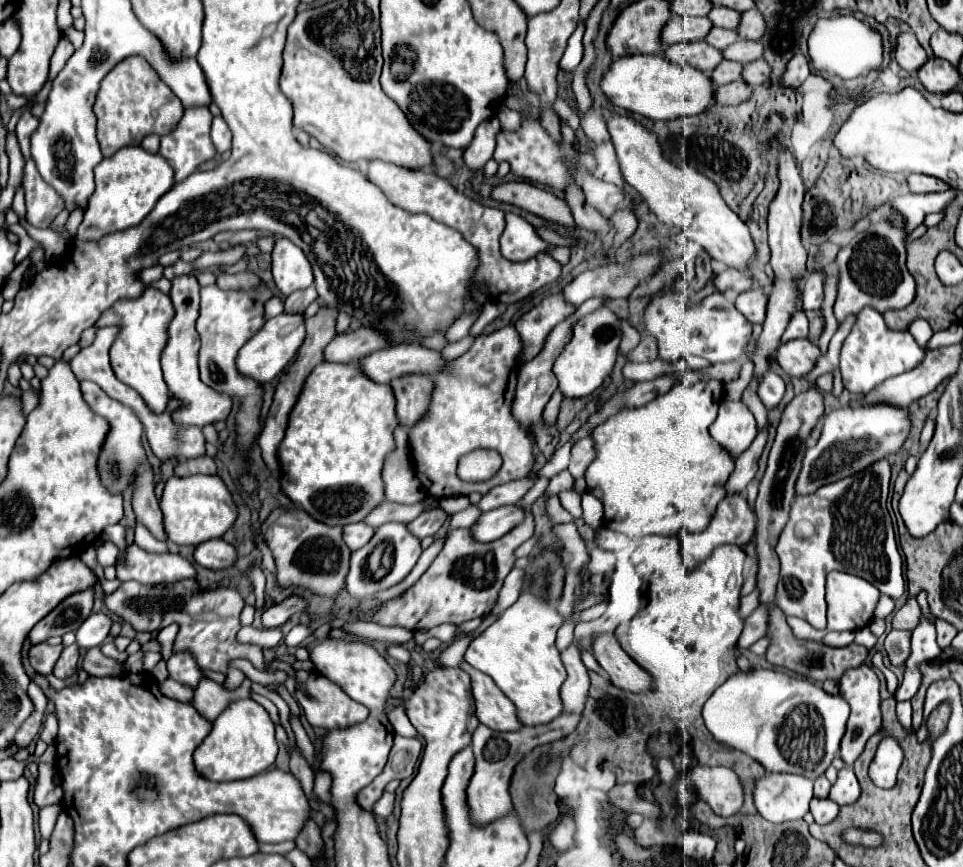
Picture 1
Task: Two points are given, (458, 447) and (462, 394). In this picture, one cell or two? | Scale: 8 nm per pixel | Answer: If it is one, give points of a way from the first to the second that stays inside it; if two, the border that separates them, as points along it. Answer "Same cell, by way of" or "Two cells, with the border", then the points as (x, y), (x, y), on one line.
Same cell, by way of (464, 421)

